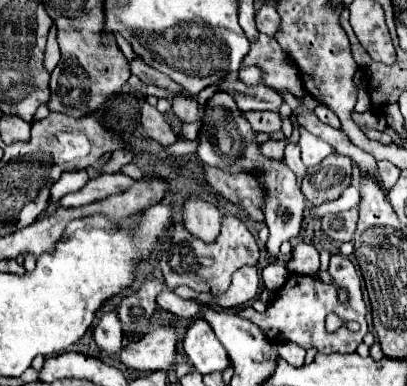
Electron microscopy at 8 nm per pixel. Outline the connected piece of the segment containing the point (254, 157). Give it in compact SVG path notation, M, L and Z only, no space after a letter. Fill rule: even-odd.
M230 107L232 109L232 117L236 121L236 127L240 131L240 137L242 137L242 143L244 143L244 153L240 155L242 161L234 161L234 163L226 163L218 153L216 149L212 147L212 135L208 135L210 131L206 127L200 129L200 135L198 135L198 157L202 159L202 163L206 165L212 165L212 167L218 167L222 171L226 171L228 175L234 175L234 173L252 173L260 179L260 185L262 185L262 191L266 195L266 201L264 201L264 217L266 217L266 225L270 229L270 237L268 237L268 243L266 243L266 249L270 255L278 255L278 249L282 245L282 241L288 241L288 239L294 239L300 229L302 229L302 219L304 219L304 211L306 211L306 197L300 193L300 185L296 181L296 175L288 169L288 165L280 163L280 161L274 161L266 155L262 155L260 151L260 143L256 141L256 131L250 127L248 119L242 115L242 111L238 107Z

